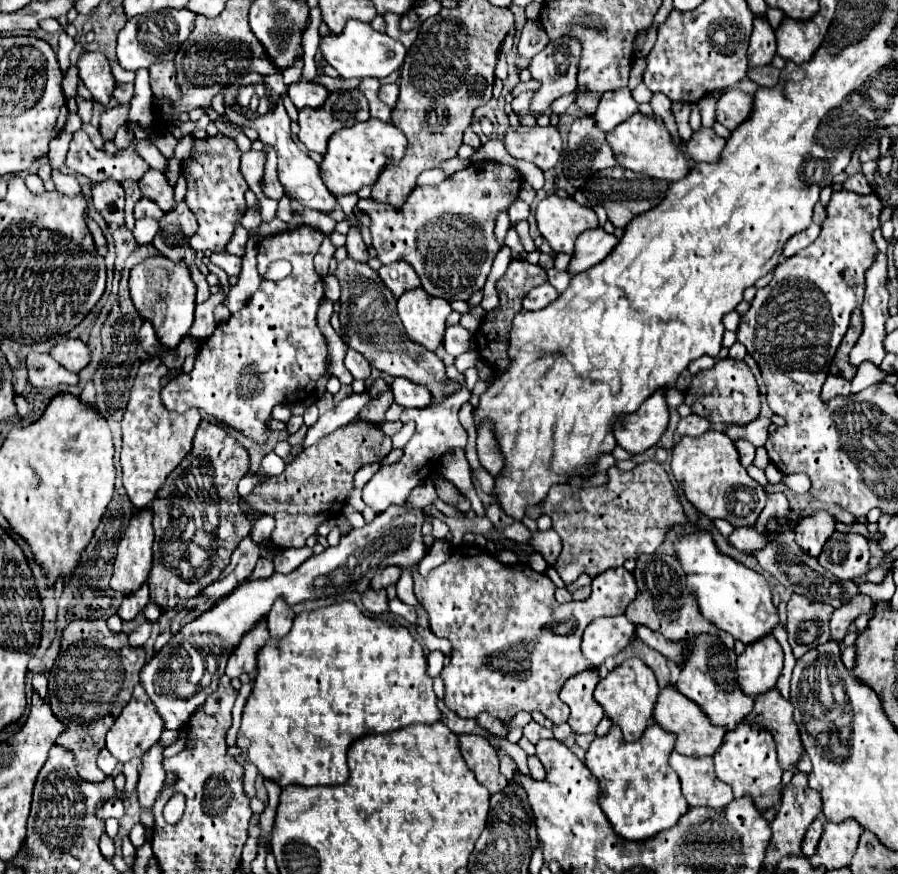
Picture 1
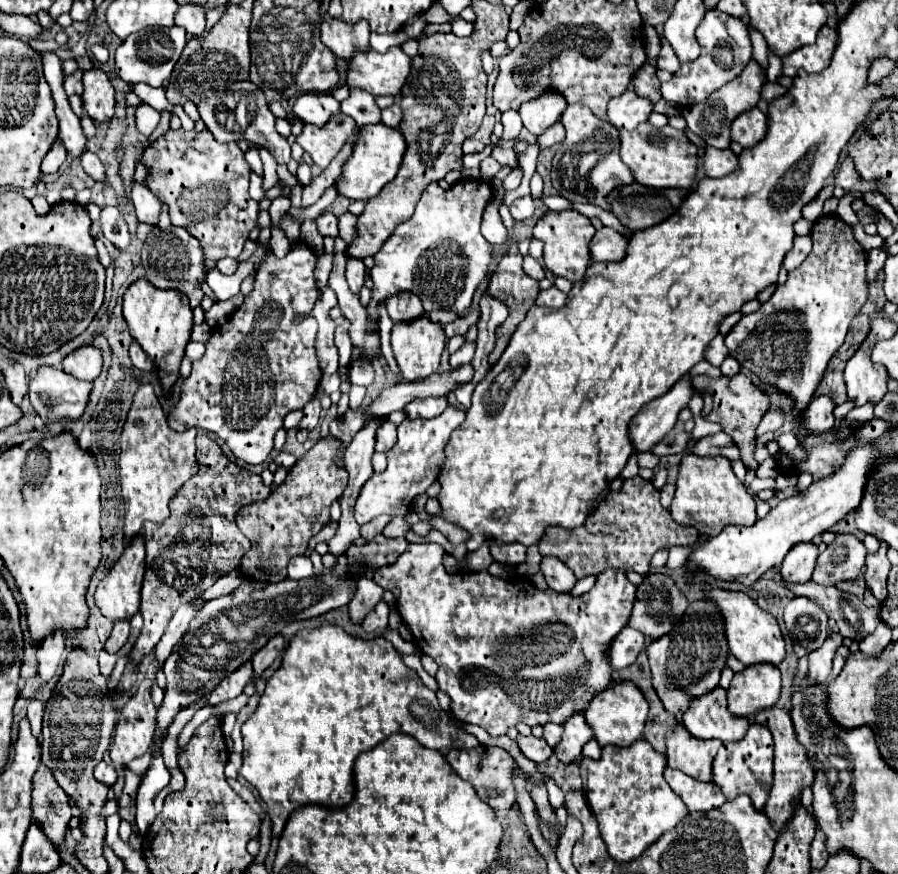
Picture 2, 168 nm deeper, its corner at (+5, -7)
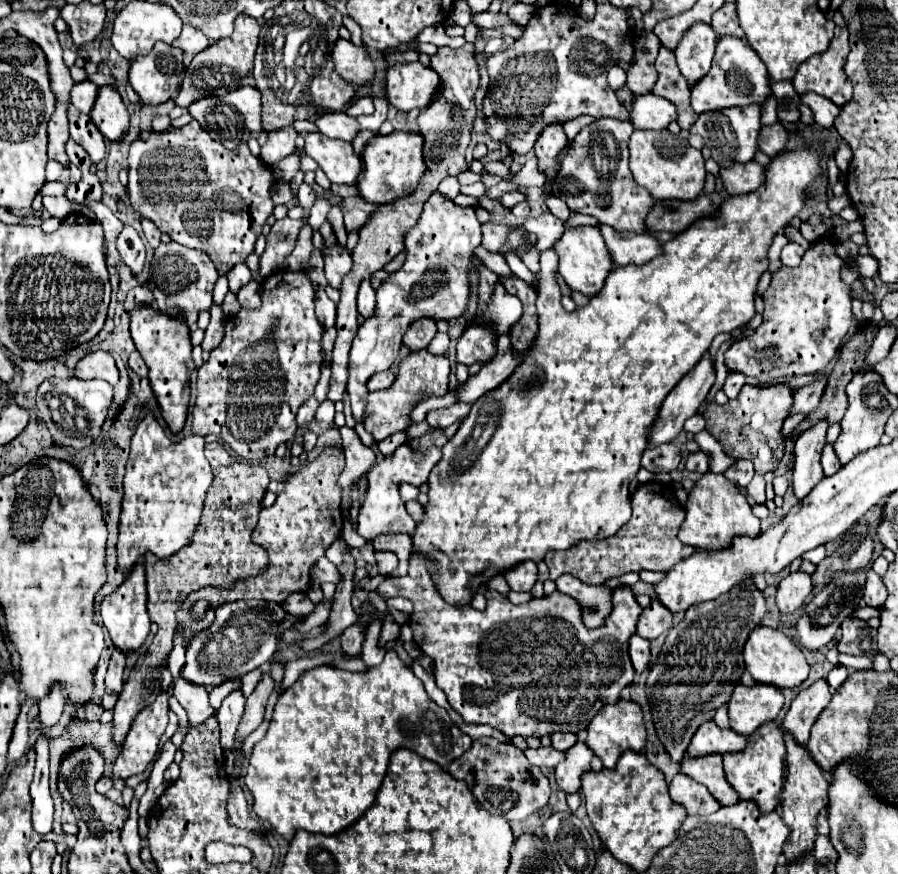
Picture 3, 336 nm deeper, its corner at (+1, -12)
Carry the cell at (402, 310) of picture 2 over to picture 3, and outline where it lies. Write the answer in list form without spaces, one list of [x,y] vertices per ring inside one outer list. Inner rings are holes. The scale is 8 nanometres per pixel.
[[[420,318],[410,324],[410,328],[406,330],[406,334],[402,338],[402,344],[408,350],[418,350],[418,348],[428,346],[430,340],[434,338],[434,334],[436,334],[436,322],[432,318]]]

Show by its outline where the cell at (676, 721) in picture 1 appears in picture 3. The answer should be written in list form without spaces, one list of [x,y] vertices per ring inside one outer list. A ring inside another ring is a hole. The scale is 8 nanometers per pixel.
[[[708,754],[708,756],[698,756],[698,758],[686,756],[686,760],[682,760],[680,770],[686,776],[694,778],[696,782],[704,784],[720,804],[730,806],[738,802],[738,796],[734,796],[730,784],[724,778],[722,754]]]

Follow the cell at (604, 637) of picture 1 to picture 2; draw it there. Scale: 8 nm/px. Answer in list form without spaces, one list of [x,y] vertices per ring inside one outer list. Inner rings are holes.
[[[624,627],[618,637],[612,641],[608,659],[610,665],[620,671],[628,665],[632,665],[638,657],[638,653],[644,649],[644,635],[640,631],[634,631],[632,627]]]

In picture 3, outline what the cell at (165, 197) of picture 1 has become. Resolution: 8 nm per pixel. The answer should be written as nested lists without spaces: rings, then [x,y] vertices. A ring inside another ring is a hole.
[[[142,218],[142,230],[144,230],[144,234],[146,234],[146,240],[150,242],[150,246],[152,248],[158,248],[158,244],[160,244],[160,230],[158,230],[158,226],[152,222],[152,220],[148,220],[148,218]]]

